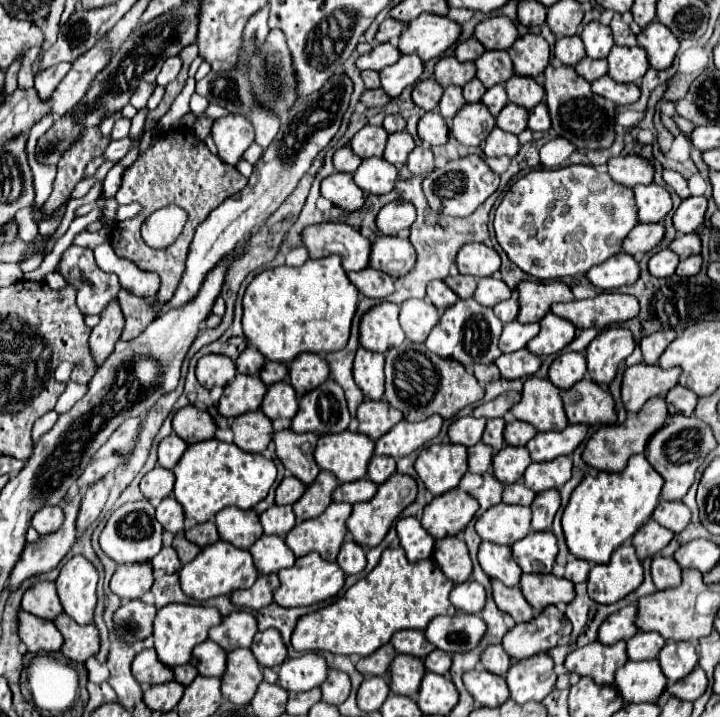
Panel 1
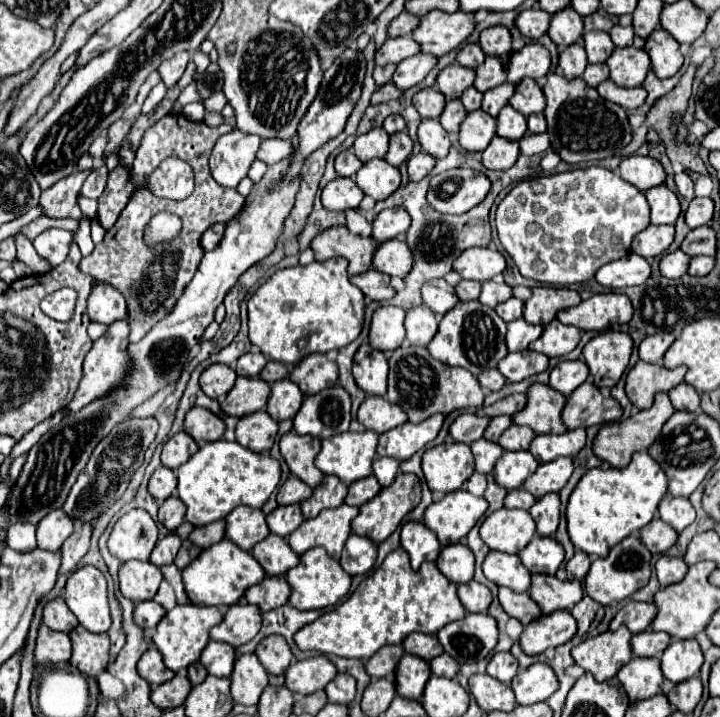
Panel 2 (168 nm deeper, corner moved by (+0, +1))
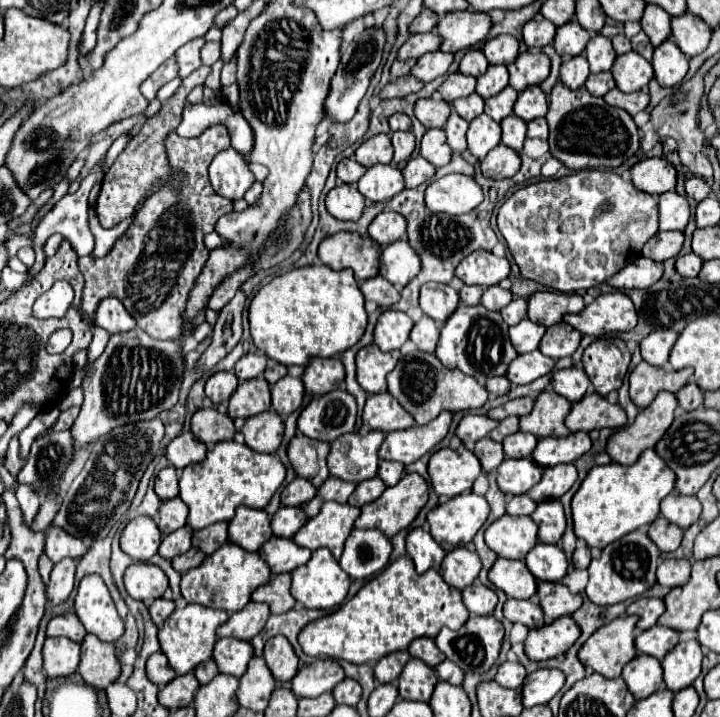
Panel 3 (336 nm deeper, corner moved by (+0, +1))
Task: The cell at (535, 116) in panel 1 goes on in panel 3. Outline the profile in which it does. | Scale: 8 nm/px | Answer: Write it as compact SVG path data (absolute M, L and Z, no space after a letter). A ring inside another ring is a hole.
M544 117L534 119L528 123L528 137L538 137L538 139L548 139L548 123Z

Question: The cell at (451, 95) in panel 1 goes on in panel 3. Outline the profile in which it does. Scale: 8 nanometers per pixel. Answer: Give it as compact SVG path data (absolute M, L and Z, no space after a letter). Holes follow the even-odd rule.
M452 111L452 115L446 121L446 127L444 127L446 137L448 137L448 145L452 147L452 151L462 153L468 149L466 129L468 129L468 123L464 119L460 119L460 115L456 115L456 111Z

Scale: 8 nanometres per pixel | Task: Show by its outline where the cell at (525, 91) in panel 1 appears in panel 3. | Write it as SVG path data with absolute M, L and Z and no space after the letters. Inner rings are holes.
M528 87L518 95L518 101L514 105L514 115L518 115L524 121L532 121L538 117L544 117L548 111L548 101L544 91L536 87Z

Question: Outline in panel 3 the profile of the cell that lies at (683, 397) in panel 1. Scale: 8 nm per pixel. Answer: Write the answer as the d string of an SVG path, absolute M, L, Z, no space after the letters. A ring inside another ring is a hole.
M688 383L678 391L678 403L684 411L698 409L702 405L702 399L704 399L704 393L696 383Z

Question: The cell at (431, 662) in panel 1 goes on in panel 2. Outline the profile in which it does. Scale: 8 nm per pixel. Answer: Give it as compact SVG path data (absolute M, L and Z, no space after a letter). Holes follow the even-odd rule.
M442 653L442 655L434 657L434 659L430 661L430 667L432 667L432 673L434 673L434 675L448 677L448 679L454 679L456 673L458 673L458 661L452 659L448 653Z

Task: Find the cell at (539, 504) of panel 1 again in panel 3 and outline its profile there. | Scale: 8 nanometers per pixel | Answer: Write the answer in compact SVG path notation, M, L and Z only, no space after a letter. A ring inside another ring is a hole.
M544 501L530 515L538 525L538 537L542 543L556 545L566 531L566 515L560 501Z

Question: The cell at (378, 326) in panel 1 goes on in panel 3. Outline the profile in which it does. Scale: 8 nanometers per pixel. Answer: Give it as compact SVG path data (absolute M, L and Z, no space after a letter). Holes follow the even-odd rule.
M392 309L384 311L374 329L374 343L382 351L400 349L408 341L412 327L414 327L414 321L406 313L392 311Z

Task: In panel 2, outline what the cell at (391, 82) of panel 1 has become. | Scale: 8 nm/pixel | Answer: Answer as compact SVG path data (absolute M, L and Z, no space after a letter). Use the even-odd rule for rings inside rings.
M416 53L416 55L404 59L402 63L398 63L396 73L392 77L392 83L400 91L406 91L408 87L418 85L430 73L430 69L434 65L436 65L436 57L426 55L426 53Z

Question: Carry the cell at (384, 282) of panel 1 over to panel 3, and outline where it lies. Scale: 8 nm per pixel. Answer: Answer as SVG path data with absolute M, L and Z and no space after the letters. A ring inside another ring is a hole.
M380 275L366 279L360 289L368 301L376 301L380 307L390 307L400 301L400 293L394 289L394 285Z

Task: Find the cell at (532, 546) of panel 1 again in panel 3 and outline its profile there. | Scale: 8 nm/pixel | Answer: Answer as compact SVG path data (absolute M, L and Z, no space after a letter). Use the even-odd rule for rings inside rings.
M538 543L526 557L530 573L538 581L562 581L568 569L568 559L558 545Z

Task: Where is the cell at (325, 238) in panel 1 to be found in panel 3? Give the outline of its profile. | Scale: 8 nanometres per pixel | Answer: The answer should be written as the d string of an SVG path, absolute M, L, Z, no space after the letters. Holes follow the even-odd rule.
M348 231L326 237L318 249L318 257L324 265L334 271L352 269L358 281L366 281L380 273L380 255L382 247L378 243Z

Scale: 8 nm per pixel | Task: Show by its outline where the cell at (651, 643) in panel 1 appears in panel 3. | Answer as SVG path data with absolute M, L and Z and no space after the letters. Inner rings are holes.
M654 625L646 631L642 631L638 637L636 637L636 649L640 653L646 653L646 655L652 655L656 659L664 659L666 653L676 647L680 641L680 633L670 629L670 627L664 627L664 625Z

